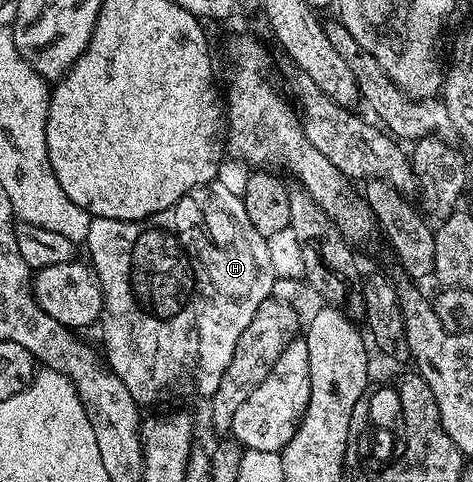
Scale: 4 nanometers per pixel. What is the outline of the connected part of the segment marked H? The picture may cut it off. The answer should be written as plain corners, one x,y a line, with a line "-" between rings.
215,180
208,183
207,186
196,188
190,194
185,194
175,206
164,208
164,212
156,212
152,216
140,219
139,222
91,217
90,227
86,233
84,249
90,253
88,262
94,273
98,275
98,283
102,289
102,317
100,319
100,327
102,326
102,346
106,349
104,362
110,371
118,377
120,384
124,384
124,388
128,388
128,392
132,392
134,401
138,403
139,407
146,408
146,406
152,405
153,402
166,402
169,398
202,398
202,400
208,400
214,395
216,388
220,388
220,379
224,377
224,368
228,368
228,364
232,360
232,352
236,352
236,340
240,340
240,332
244,332
244,328
248,328
248,324
252,324
252,316
256,316
256,308
260,308
260,304
264,304
264,300
275,293
274,282
276,283
276,275
272,268
272,256
268,256
268,244
266,240
265,236
260,232
256,232
256,228
252,228
252,220
248,220
248,212
244,208
241,197
239,197
235,191
233,194
233,192
222,183
222,180

